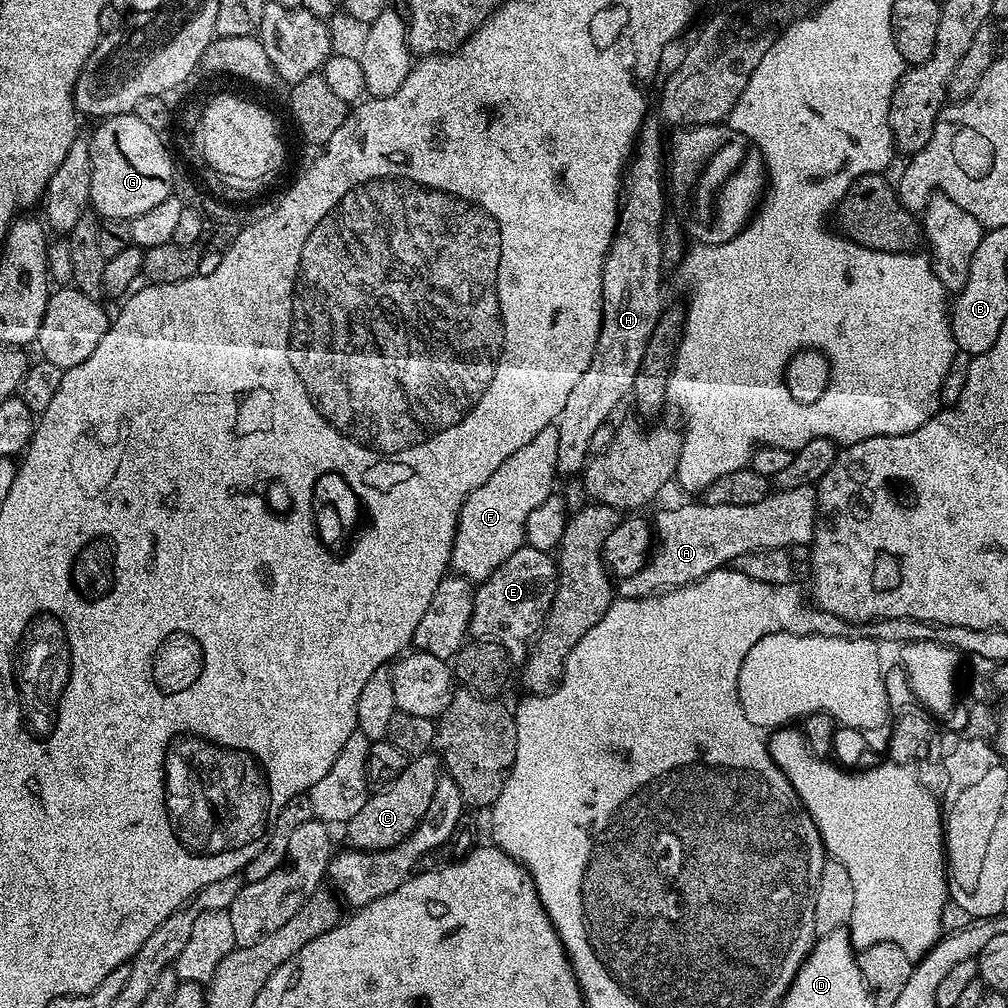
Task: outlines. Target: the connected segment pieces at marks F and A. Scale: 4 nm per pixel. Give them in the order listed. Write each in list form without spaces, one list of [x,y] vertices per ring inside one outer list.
[[[553,426],[534,434],[534,438],[526,442],[522,450],[514,450],[514,454],[510,454],[510,458],[506,458],[506,462],[502,462],[502,466],[498,466],[498,470],[494,470],[494,474],[490,474],[490,478],[486,478],[482,486],[478,486],[478,490],[468,495],[460,511],[454,534],[450,568],[455,575],[464,576],[473,582],[482,582],[490,578],[490,574],[494,574],[494,570],[498,570],[498,566],[502,566],[502,562],[510,558],[510,554],[525,547],[524,523],[526,518],[530,518],[534,506],[542,506],[542,502],[546,502],[546,498],[553,495],[552,483],[558,480],[557,458],[558,430]]]
[[[810,484],[794,490],[769,491],[762,502],[750,502],[746,506],[697,502],[662,510],[654,519],[655,550],[642,570],[617,583],[617,595],[623,599],[636,599],[684,588],[709,576],[714,570],[731,565],[739,556],[760,552],[764,548],[796,550],[799,544],[811,545],[817,515],[816,489]]]

